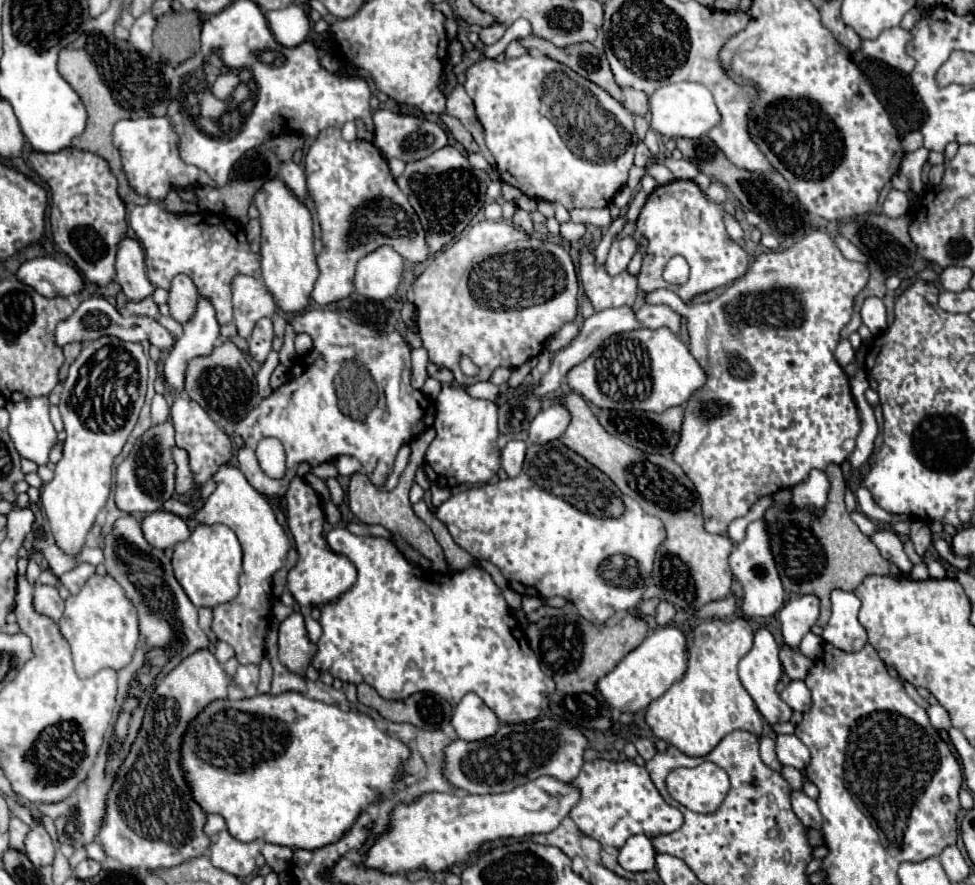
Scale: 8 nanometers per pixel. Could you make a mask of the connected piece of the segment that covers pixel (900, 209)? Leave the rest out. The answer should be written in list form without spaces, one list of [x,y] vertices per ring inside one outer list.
[[[891,190],[883,204],[883,214],[887,214],[889,218],[899,218],[899,216],[905,216],[907,210],[909,210],[907,194],[899,190]]]

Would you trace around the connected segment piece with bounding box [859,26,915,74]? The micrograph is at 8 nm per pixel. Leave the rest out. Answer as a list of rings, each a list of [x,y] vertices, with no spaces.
[[[897,26],[897,28],[883,30],[877,40],[863,40],[859,50],[869,58],[877,58],[909,74],[915,68],[915,60],[905,52],[905,46],[909,40],[911,40],[911,32]]]

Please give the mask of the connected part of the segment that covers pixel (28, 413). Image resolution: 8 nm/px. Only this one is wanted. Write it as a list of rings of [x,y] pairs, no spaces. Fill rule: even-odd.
[[[41,396],[41,398],[27,398],[25,402],[17,402],[17,404],[9,402],[5,408],[11,414],[9,436],[11,436],[17,452],[21,454],[21,458],[35,462],[37,466],[47,464],[49,452],[57,444],[57,432],[49,420],[49,398]]]

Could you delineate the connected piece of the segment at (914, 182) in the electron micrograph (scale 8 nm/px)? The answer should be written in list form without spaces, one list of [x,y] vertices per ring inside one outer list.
[[[919,148],[919,150],[915,150],[915,152],[909,152],[909,154],[903,158],[903,162],[901,162],[901,172],[909,178],[911,190],[913,190],[917,196],[921,196],[921,194],[923,194],[923,188],[925,188],[925,184],[923,184],[923,180],[921,180],[921,170],[923,170],[923,164],[927,162],[927,156],[929,156],[929,152],[927,152],[925,148]]]

